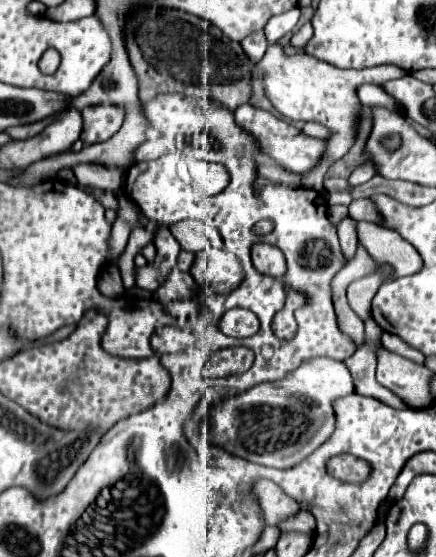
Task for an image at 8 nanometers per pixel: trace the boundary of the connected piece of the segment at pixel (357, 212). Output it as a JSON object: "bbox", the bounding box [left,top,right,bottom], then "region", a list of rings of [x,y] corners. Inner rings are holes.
{"bbox":[348,199,384,225],"region":[[[356,199],[356,201],[350,203],[348,211],[356,221],[370,221],[370,223],[376,223],[376,225],[384,223],[384,217],[380,215],[380,211],[378,211],[378,207],[374,205],[372,199]]]}

